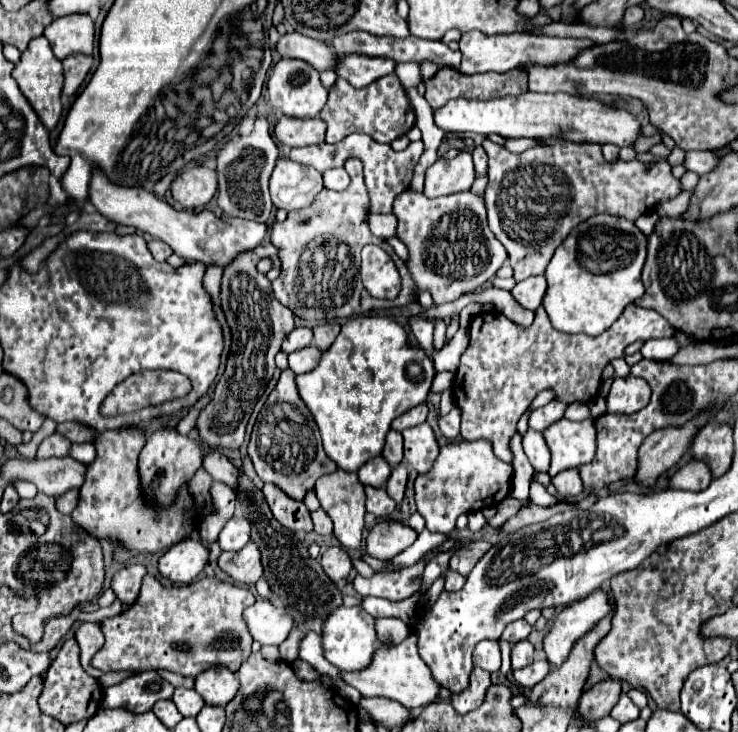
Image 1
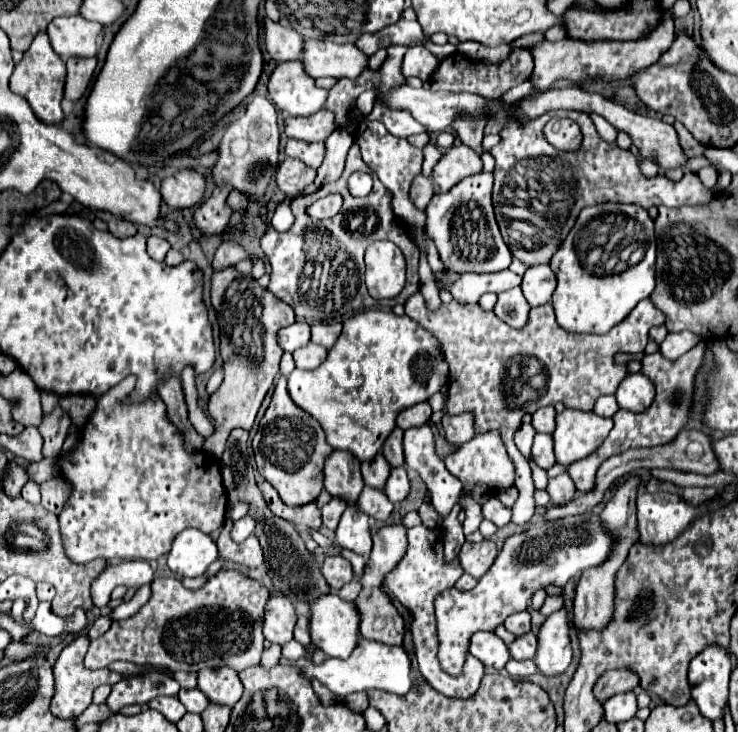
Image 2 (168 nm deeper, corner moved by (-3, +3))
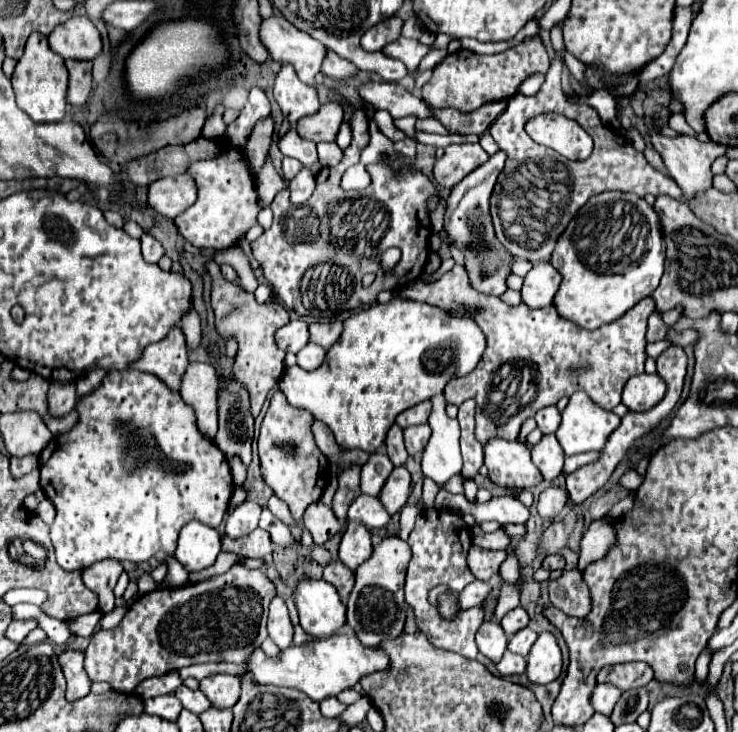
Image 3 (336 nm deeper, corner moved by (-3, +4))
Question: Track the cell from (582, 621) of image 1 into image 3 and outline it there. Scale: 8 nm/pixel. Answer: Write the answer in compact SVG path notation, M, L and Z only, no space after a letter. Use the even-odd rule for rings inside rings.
M542 631L528 653L526 677L534 685L546 685L554 681L562 671L562 655L556 643L556 637L548 631Z

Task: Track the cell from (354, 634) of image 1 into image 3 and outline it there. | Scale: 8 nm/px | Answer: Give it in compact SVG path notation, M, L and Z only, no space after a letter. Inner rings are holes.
M304 577L298 581L296 607L302 629L318 639L334 635L346 623L346 607L324 579Z

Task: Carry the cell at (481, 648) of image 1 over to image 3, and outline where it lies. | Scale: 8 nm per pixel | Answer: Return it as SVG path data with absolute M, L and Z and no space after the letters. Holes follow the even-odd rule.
M484 621L476 633L476 643L482 655L486 655L492 663L502 659L506 651L506 635L496 621Z

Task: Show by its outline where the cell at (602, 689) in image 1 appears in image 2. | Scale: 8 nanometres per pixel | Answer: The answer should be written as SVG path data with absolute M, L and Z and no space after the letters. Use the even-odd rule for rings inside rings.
M608 670L604 672L596 686L594 686L594 696L600 704L604 704L608 698L616 696L616 694L624 694L624 692L630 692L638 686L638 676L630 670Z

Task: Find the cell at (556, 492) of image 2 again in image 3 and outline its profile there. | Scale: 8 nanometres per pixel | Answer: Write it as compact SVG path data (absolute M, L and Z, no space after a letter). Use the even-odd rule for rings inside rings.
M560 487L544 489L538 499L538 515L542 519L552 521L564 509L564 505L566 505L566 491L564 489L560 489Z

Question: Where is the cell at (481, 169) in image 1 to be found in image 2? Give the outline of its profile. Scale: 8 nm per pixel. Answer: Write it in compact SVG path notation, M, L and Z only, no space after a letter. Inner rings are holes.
M454 120L452 128L456 130L458 138L470 146L476 154L484 154L482 138L484 138L484 124L478 124L478 120Z

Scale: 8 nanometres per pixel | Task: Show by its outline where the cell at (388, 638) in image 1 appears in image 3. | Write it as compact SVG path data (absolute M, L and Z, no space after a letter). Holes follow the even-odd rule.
M400 537L382 539L372 557L362 563L356 571L356 585L348 599L348 625L366 647L376 647L384 639L394 639L402 633L406 623L406 601L404 601L404 575L410 561L408 543Z

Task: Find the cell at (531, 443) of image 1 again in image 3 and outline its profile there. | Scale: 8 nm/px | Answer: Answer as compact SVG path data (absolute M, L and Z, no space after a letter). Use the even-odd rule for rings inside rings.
M544 435L542 441L532 447L532 461L546 481L554 481L564 467L564 451L558 439L554 435Z

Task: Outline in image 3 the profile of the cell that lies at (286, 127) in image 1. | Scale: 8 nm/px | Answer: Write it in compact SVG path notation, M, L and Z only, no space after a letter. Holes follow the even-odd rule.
M324 103L314 115L308 115L298 121L298 135L318 141L334 141L338 129L344 121L344 109L338 103Z

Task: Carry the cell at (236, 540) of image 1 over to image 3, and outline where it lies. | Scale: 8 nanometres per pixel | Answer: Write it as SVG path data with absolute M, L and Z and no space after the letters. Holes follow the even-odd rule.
M246 499L242 505L238 505L228 517L226 517L226 535L228 537L244 537L250 531L254 531L258 527L260 521L260 513L262 513L262 505L256 501Z

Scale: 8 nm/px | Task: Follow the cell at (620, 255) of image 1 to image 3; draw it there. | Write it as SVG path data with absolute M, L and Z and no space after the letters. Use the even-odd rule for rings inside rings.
M598 193L588 199L560 235L552 253L552 265L558 271L548 261L528 271L522 301L532 309L540 309L552 305L554 299L554 307L564 319L584 329L598 329L620 319L640 299L652 295L664 273L664 259L666 245L654 207L634 193Z

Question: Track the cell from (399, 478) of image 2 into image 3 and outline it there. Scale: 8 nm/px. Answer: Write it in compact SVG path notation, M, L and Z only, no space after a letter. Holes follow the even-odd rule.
M394 467L390 479L384 483L380 491L380 501L390 515L398 513L410 495L410 473L404 467Z

